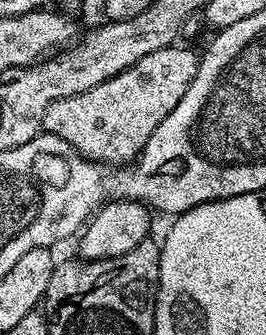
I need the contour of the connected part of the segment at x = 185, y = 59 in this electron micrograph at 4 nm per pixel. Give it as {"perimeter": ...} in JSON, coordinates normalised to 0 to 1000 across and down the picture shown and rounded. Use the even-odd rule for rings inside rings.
{"perimeter":[[[650,131],[594,155],[564,155],[549,167],[534,167],[534,179],[519,179],[489,203],[474,203],[425,233],[398,236],[383,251],[305,281],[203,299],[165,337],[162,385],[184,400],[248,418],[335,484],[357,490],[395,490],[391,484],[492,490],[508,484],[523,472],[526,448],[549,430],[549,418],[564,418],[579,382],[594,382],[594,370],[609,370],[609,358],[624,358],[624,346],[639,334],[654,334],[669,299],[684,299],[684,287],[699,287],[699,263],[714,263],[737,224],[741,152],[703,149],[699,140],[677,134]]]}

